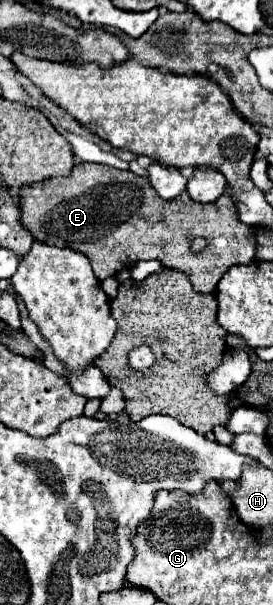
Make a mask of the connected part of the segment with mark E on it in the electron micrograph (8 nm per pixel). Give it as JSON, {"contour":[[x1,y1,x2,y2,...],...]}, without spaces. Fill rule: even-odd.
{"contour":[[82,163,76,165,70,177,54,177,42,183,34,183,22,189,22,223,34,233,34,239,56,245,56,247,70,247,78,253,84,253,96,277,100,281,118,275,122,269,134,267,138,261,160,259,168,269,178,269,186,273,198,293,214,293,220,277,232,265,248,265,254,261,256,255,256,227,250,227,240,221,238,209,230,195,222,195,218,201,202,205,188,199,188,193,180,193,176,199,162,199,146,177,134,175,132,171,120,171,108,165,94,165],[196,237,206,239,206,247,198,253,190,249,190,243]]}

